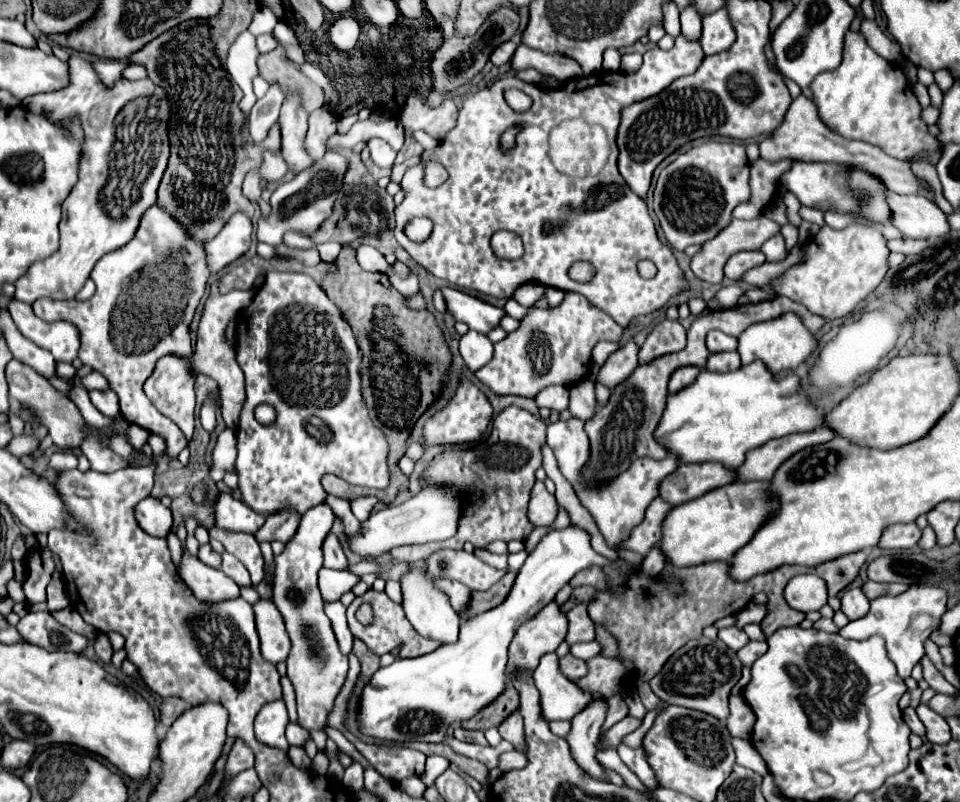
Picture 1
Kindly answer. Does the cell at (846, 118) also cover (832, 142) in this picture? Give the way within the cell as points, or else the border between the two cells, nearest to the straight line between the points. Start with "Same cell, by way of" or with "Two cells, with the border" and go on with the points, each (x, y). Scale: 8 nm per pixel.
Two cells, with the border (813, 99), (824, 123), (827, 123), (828, 127), (831, 127), (842, 137), (877, 145), (889, 157), (908, 161)

